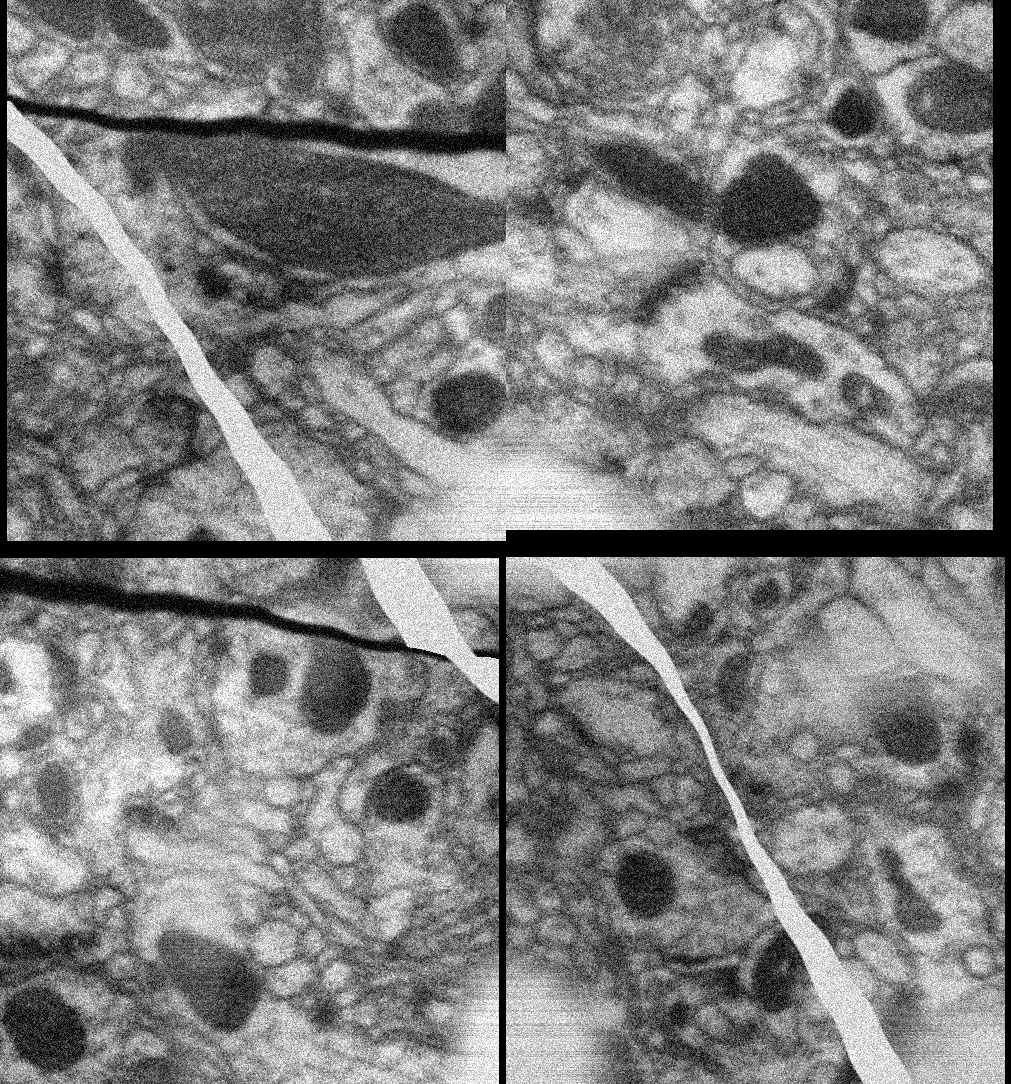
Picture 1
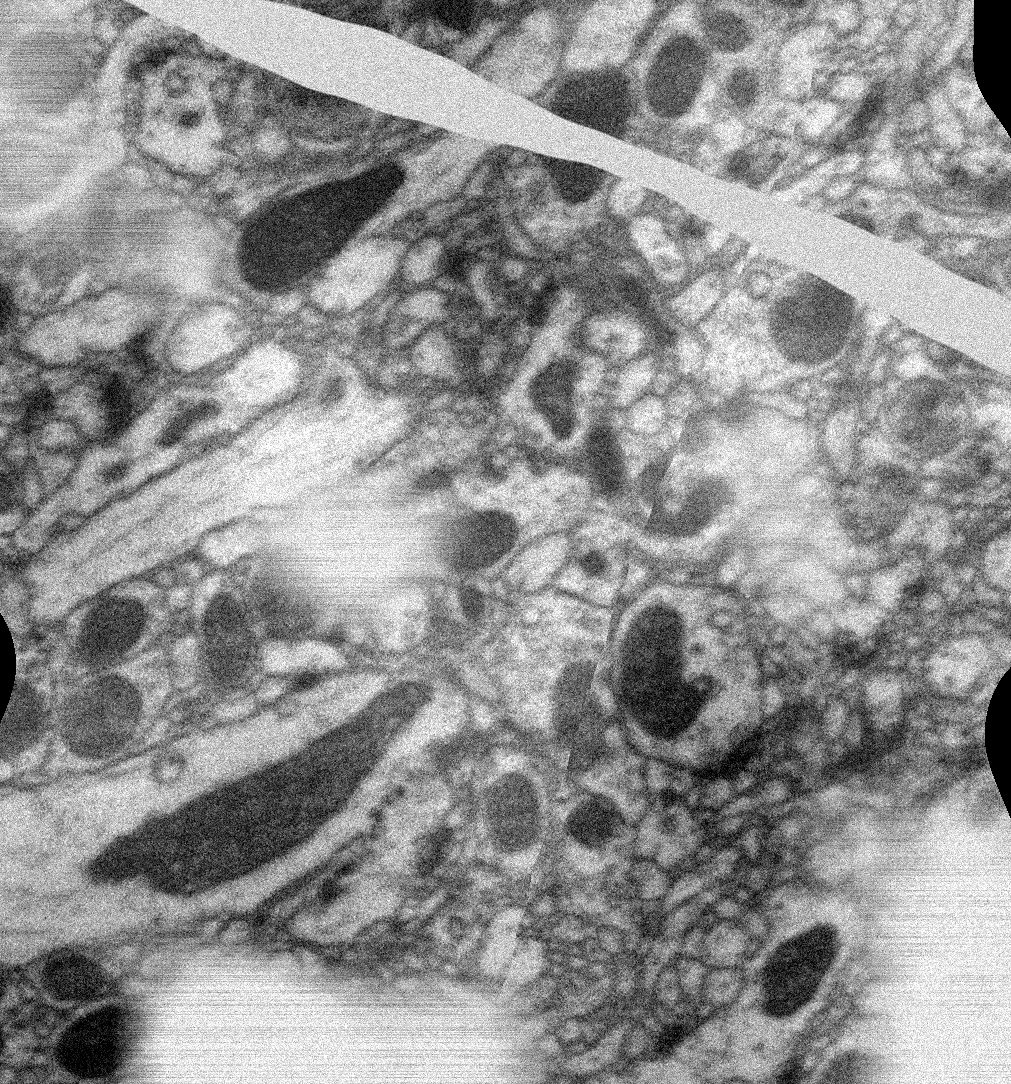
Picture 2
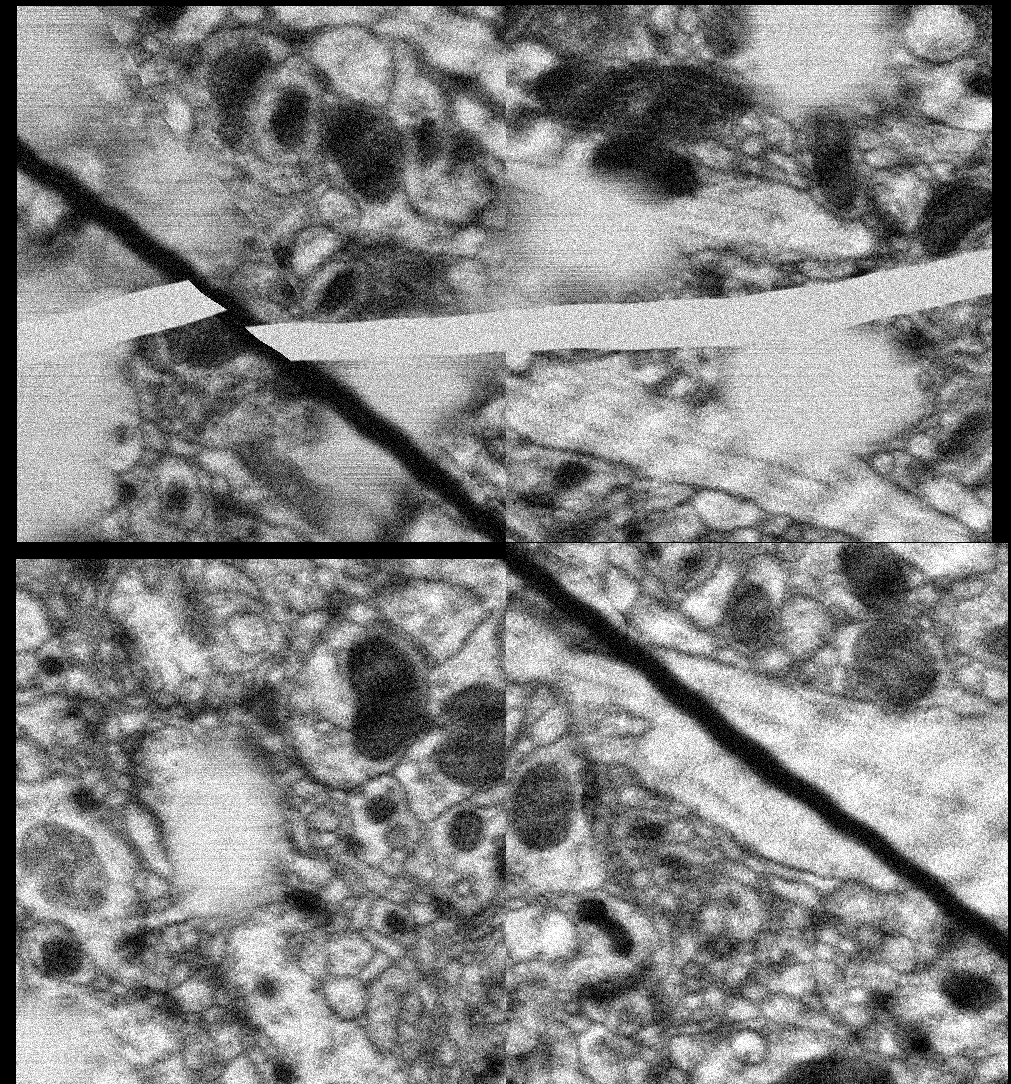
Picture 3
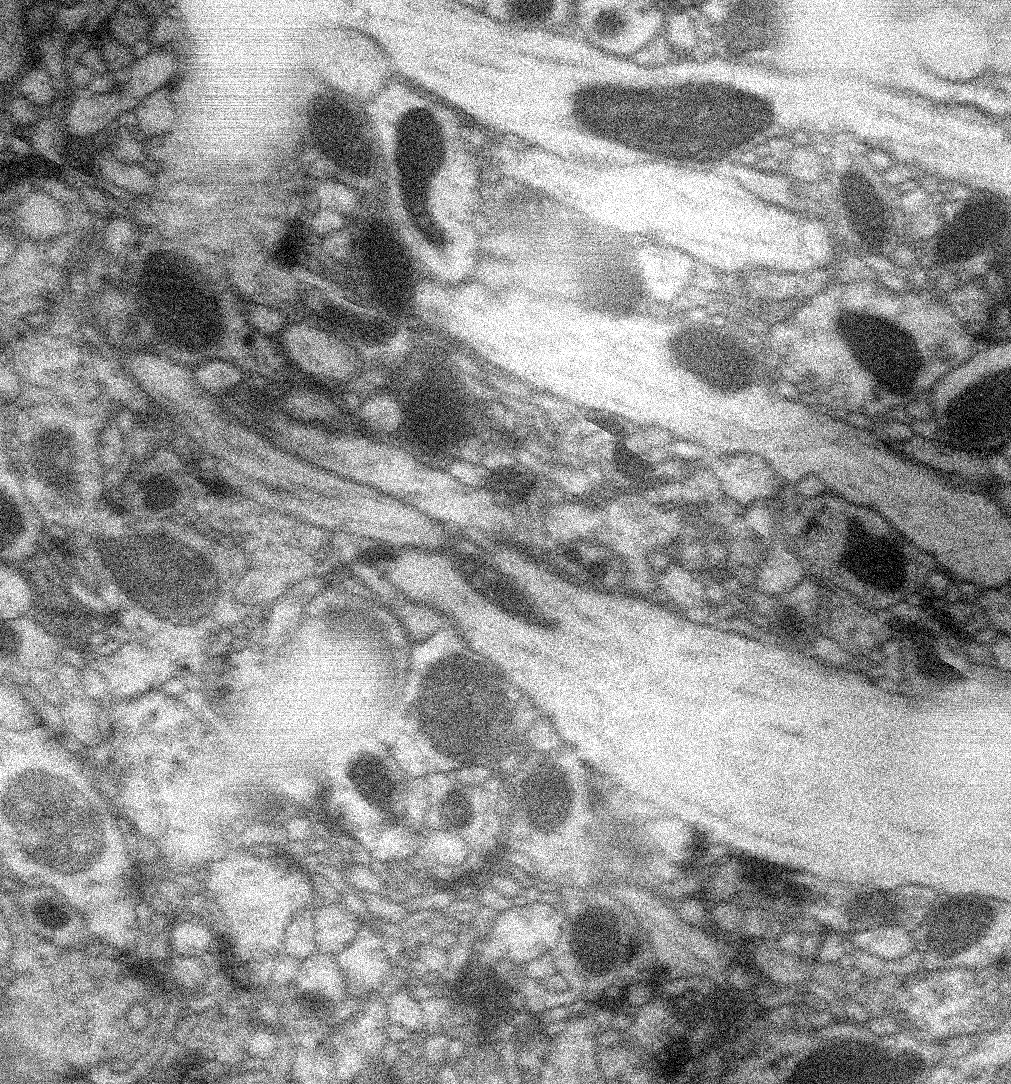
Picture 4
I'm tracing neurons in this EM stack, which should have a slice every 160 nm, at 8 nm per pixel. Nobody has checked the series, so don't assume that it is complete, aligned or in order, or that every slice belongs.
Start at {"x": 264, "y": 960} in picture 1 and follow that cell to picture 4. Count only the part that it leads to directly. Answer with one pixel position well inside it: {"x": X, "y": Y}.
{"x": 335, "y": 926}

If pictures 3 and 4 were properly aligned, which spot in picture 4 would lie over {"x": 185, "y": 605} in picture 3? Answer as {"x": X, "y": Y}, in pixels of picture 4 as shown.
{"x": 165, "y": 569}

